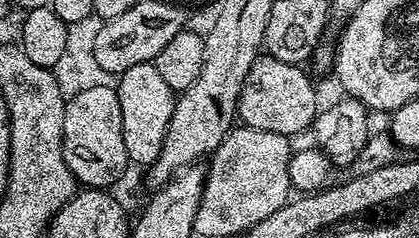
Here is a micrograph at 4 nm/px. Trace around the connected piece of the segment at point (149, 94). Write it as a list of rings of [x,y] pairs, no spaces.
[[[153,62],[137,64],[117,77],[116,87],[120,98],[120,122],[124,122],[124,150],[131,165],[148,166],[160,158],[160,146],[172,118],[176,94],[160,78]]]

